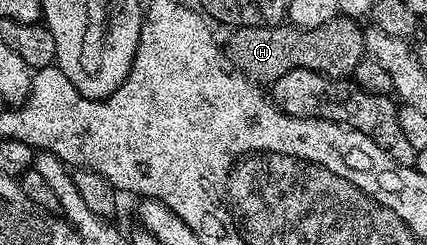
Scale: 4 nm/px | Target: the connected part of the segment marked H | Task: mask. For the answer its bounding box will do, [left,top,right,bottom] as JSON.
[226,16,365,84]

